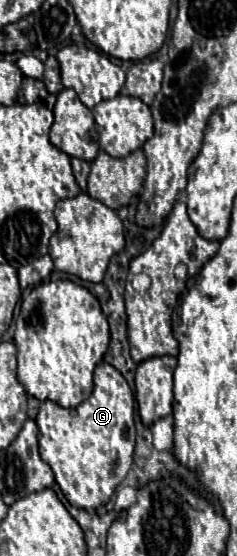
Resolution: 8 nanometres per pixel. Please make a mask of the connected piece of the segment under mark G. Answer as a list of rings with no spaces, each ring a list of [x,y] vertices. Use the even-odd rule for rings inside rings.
[[[110,363],[94,369],[94,391],[74,409],[46,401],[36,417],[40,429],[40,457],[52,467],[56,483],[70,505],[98,509],[110,501],[132,465],[134,453],[134,395],[122,373]]]

